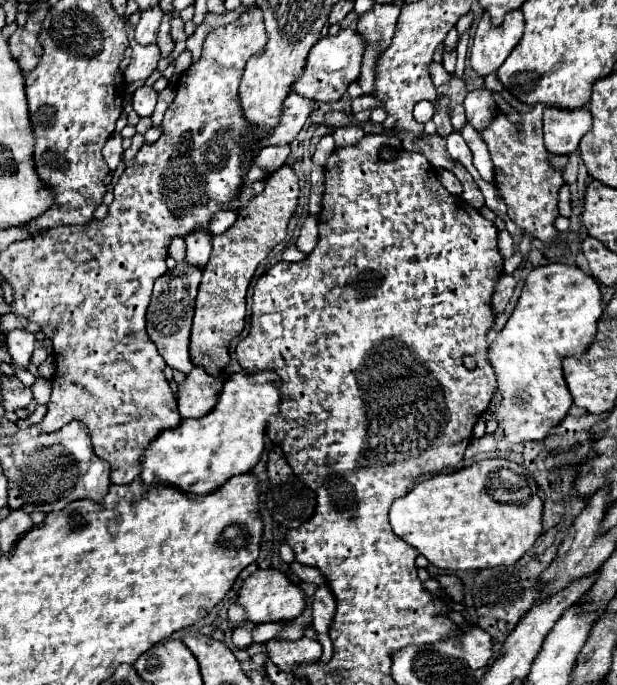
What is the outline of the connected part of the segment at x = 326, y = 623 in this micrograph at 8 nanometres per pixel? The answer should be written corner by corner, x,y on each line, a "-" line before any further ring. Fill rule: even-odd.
318,586
312,610
314,610
314,622
312,622
312,626
314,626
316,634
318,634
318,642
324,648
320,664
326,664
326,662
330,662
330,658
334,654
334,646
332,646
332,640
328,636
328,630
330,630
330,622
332,622
332,618
336,614
336,600
330,594
328,586

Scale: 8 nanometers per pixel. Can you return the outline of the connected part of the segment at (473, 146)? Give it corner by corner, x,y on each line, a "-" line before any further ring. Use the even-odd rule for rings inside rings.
466,124
466,126
460,130
460,134
462,134
462,138
468,142
468,146
470,146
470,150
472,150
474,166
476,166
476,170
480,172
482,180
492,182
492,178
494,178
494,166
492,166
488,148
486,148
486,142
482,142
482,136
480,136
470,124

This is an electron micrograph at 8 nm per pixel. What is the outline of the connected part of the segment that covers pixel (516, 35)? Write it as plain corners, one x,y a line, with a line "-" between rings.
520,10
508,12
500,26
494,26
490,22
490,16
484,14
474,34
470,52
470,66
474,68
474,72
480,76
496,72
514,50
514,46
520,42
522,34
524,16

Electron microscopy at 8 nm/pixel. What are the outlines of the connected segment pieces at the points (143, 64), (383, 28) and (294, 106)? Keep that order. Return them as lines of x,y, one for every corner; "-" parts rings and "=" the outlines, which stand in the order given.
128,20
124,21
124,25
130,46
132,47
132,62
130,62
128,70
124,72
124,78
126,78
126,82
146,80
156,70
156,64
160,60
160,50
158,50
156,44
152,44
152,46
136,44
134,40
135,27
=
374,4
372,10
368,10
366,14
362,14
358,18
356,30
368,40
366,42
366,54
362,60
362,74
358,80
364,94
374,96
376,62
378,62
382,50
388,50
388,46
390,46
398,16
400,16
400,6
396,6
396,4
378,6
378,4
=
292,92
284,102
284,112
282,112
280,124
276,126
274,132
270,132
268,138
262,140
262,144
256,150
264,148
264,146
272,146
272,144
276,144
276,146
290,144
296,138
296,134
302,130
304,122
312,114
312,110
314,110
314,100
302,98
296,92

